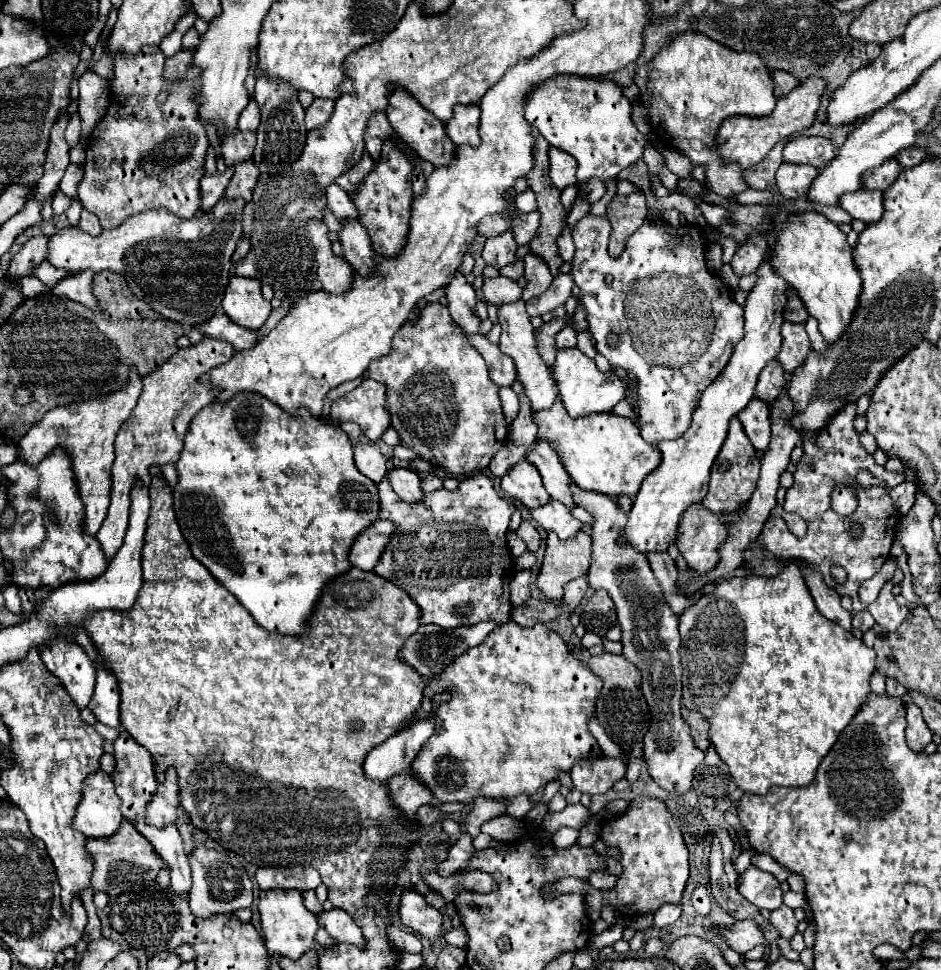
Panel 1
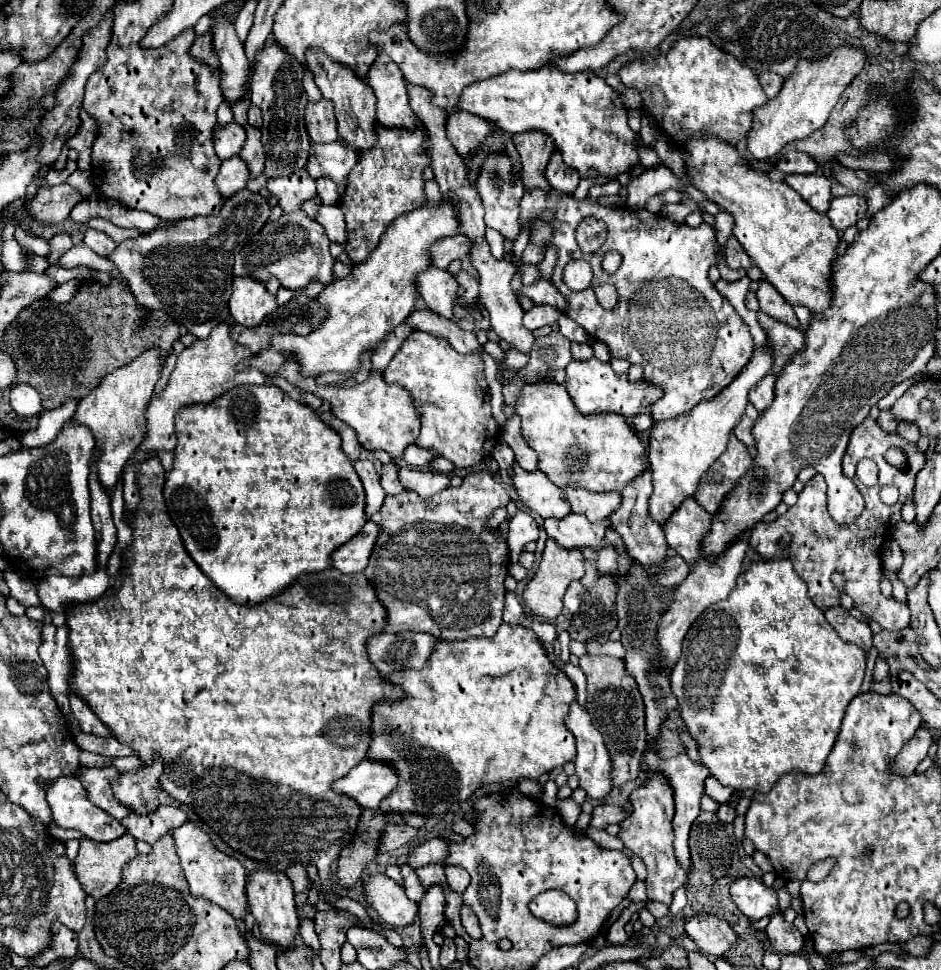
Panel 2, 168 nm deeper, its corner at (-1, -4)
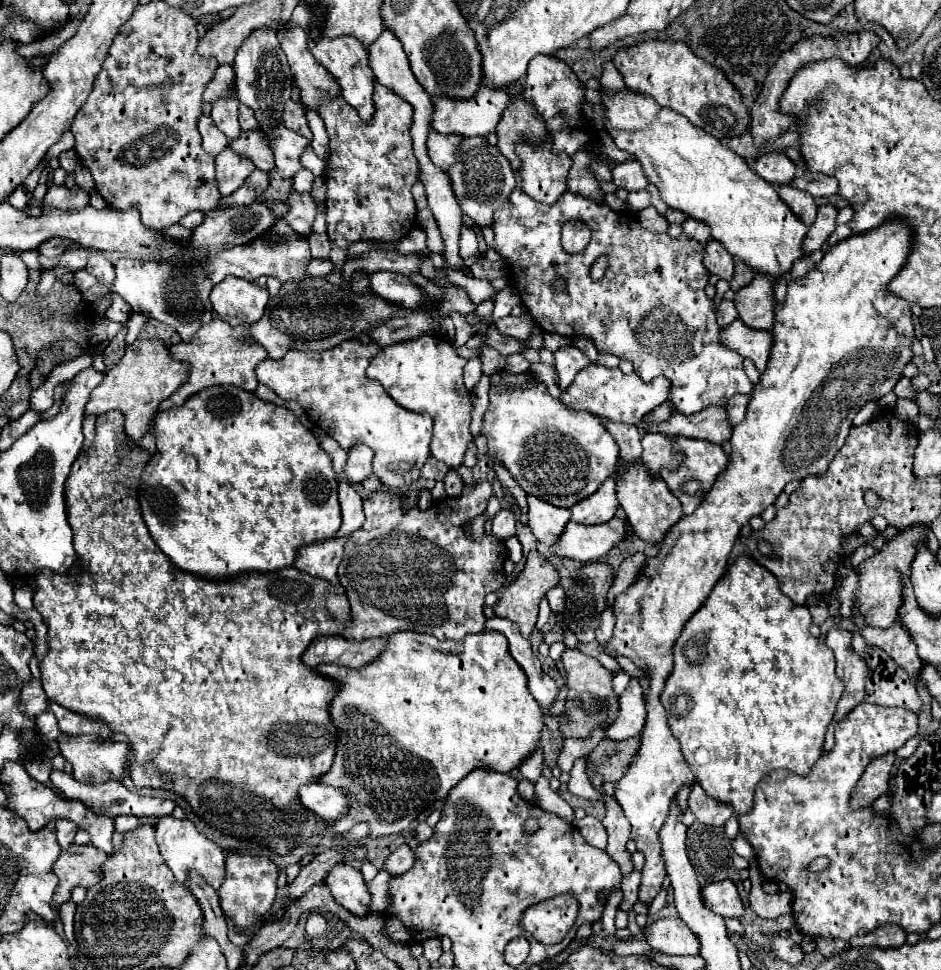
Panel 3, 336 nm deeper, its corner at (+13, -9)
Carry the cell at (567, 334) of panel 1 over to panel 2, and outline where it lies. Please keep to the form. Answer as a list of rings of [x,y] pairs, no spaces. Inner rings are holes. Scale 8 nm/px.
[[[571,343],[571,355],[573,355],[573,359],[577,359],[577,361],[583,361],[583,359],[589,359],[589,357],[593,357],[593,349],[591,349],[591,345],[589,343]]]

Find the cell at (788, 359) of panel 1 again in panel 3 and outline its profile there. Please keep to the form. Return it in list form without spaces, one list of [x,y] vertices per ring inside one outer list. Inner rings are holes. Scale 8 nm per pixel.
[[[735,320],[721,334],[721,340],[729,344],[729,348],[737,350],[743,358],[751,358],[759,372],[765,372],[769,352],[773,348],[773,334],[765,330],[753,330],[745,326],[741,320]]]

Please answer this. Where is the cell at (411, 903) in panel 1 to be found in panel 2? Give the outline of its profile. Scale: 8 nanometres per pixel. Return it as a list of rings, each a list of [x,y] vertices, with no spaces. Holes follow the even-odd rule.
[[[387,875],[365,877],[363,897],[389,927],[411,925],[417,915],[417,903],[409,901],[403,887]]]

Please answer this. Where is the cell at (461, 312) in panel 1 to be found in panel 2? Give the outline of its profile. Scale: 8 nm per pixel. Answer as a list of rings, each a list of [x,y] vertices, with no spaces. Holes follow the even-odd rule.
[[[431,267],[419,273],[419,297],[427,303],[427,307],[441,317],[451,319],[451,301],[457,297],[457,281],[449,271]]]

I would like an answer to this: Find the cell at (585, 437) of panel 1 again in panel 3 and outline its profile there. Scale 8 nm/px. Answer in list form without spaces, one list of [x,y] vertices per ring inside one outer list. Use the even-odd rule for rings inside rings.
[[[499,370],[491,376],[489,408],[483,416],[481,432],[489,438],[487,454],[501,460],[527,494],[533,494],[561,508],[569,508],[573,502],[585,500],[597,492],[619,464],[619,446],[603,426],[603,420],[595,414],[581,414],[581,410],[573,412],[567,406],[561,406],[561,400],[553,398],[547,392],[547,386],[535,380],[529,372],[509,374],[507,370]]]

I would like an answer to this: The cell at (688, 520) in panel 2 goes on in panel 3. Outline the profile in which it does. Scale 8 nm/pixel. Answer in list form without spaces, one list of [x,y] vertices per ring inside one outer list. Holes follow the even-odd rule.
[[[629,464],[627,468],[621,468],[621,474],[617,478],[617,498],[635,534],[645,542],[663,542],[665,534],[683,518],[681,502],[671,494],[671,490],[661,478],[651,480],[649,474],[645,474],[643,464]]]

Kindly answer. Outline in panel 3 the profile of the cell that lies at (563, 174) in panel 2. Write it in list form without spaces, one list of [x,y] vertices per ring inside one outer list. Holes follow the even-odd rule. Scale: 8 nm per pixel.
[[[551,142],[539,146],[537,150],[529,144],[519,144],[517,154],[523,160],[519,170],[521,188],[543,204],[555,204],[567,192],[567,172],[571,168],[571,158],[555,156],[551,152]]]

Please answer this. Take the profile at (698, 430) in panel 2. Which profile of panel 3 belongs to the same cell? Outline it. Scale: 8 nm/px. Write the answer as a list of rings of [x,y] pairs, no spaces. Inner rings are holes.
[[[647,432],[643,436],[643,440],[641,440],[643,456],[641,458],[643,458],[647,472],[653,478],[659,478],[663,468],[675,470],[685,460],[685,456],[681,452],[673,450],[675,440],[677,440],[677,436],[667,436],[661,432]]]

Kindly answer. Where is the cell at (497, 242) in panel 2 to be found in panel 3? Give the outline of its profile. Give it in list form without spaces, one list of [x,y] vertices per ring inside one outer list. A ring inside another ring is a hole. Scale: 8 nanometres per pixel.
[[[465,226],[465,230],[461,230],[461,256],[467,258],[479,258],[479,250],[477,250],[477,234]]]

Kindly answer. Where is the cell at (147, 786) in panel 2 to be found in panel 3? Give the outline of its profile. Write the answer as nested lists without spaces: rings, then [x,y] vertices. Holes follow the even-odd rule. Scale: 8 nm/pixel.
[[[59,736],[59,748],[61,754],[73,764],[73,778],[85,784],[103,784],[109,780],[123,782],[129,774],[129,758],[131,758],[131,748],[125,742],[103,742],[95,738],[69,738]]]

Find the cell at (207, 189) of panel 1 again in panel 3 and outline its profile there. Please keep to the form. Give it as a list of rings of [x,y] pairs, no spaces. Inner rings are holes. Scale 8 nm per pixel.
[[[225,148],[219,156],[215,156],[215,180],[219,194],[229,196],[235,192],[251,170],[255,170],[255,166],[247,158],[241,158],[231,148]]]

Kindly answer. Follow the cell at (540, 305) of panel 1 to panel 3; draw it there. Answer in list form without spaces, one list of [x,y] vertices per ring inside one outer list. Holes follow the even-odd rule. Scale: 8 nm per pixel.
[[[529,312],[521,314],[521,316],[507,316],[495,322],[497,330],[505,336],[513,336],[517,340],[529,340],[531,334],[537,330],[537,324],[533,322],[533,318],[529,318]]]

